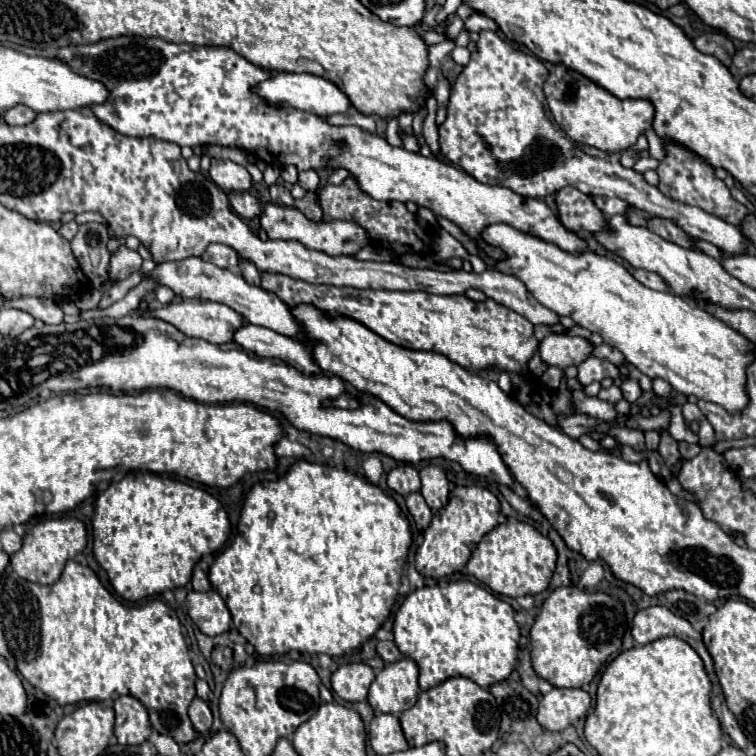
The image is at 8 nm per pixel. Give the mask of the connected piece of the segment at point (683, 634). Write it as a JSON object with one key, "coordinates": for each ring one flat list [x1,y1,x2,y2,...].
{"coordinates":[[650,606,650,608,636,612,636,616,632,620,632,638,636,644,648,644,648,642,654,642,654,640,664,638,664,636,676,636,676,638,688,642,704,660,706,670,708,670,714,686,718,688,712,658,702,642,702,634,696,632,688,620,674,616,664,606]]}

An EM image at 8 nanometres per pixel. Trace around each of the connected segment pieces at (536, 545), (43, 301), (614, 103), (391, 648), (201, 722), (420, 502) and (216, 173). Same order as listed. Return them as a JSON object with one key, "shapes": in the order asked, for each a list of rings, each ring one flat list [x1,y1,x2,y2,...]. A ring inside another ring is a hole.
{"shapes":[[[504,522,488,532,472,552,466,568,490,590,518,598,526,594,540,594,548,588,556,566,556,548,548,538,544,538,534,526,524,522]],[[18,298,18,300,8,300,4,306,24,310,34,318,40,318,44,324,62,324,64,318,60,302,50,298]],[[558,64,556,70,546,78,544,94,548,98,548,110,554,124,580,146,594,146,602,152,622,152,652,126,654,106,648,100,618,100,608,90,596,86,586,76,562,64]],[[386,640,386,642,378,642,378,644,376,644,376,652,378,652,378,656,380,656,384,662,396,662,396,660,402,658,400,650,398,650,396,644,390,642,390,640]],[[196,696,192,700,192,706,190,706,188,714,190,714,190,720,196,726,196,730,200,730,200,734,208,734,210,732,210,726,212,726,212,710,210,710,210,706,208,706,206,700,202,700,202,698]],[[412,492,412,494,406,498,406,506,408,506,408,510,410,510,416,526,418,526,418,528,428,528,428,524,430,524,430,520,432,520,432,512,430,512,426,500,422,498,422,494,420,494,420,492]],[[212,158,210,178,224,192,242,192,242,190,250,190,252,186,252,178,244,166,222,158]]]}

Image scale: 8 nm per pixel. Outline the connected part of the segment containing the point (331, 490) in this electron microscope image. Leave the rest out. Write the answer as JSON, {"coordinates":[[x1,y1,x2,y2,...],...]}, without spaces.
{"coordinates":[[298,460,278,480,252,486,234,540,216,556,208,574,226,602,234,626,258,654,274,656,296,650,344,656,372,638,390,616,410,542,408,518,400,516,400,506,384,490,348,470]]}

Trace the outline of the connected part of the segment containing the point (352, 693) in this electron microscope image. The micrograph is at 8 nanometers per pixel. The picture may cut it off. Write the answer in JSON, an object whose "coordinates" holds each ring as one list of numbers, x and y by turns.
{"coordinates":[[350,662,340,666,332,674,332,690,346,702,366,700,368,688,374,680,374,672,364,662]]}

